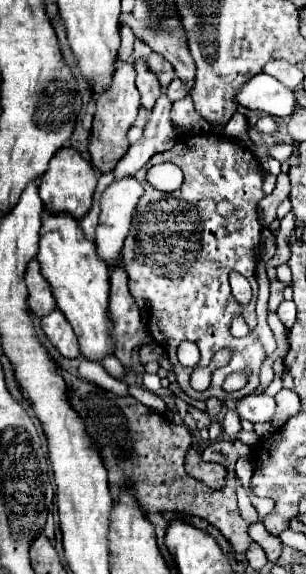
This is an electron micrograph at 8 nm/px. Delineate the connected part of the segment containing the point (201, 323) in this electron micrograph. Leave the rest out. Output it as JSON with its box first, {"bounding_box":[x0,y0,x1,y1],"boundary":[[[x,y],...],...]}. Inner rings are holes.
{"bounding_box":[123,133,267,401],"boundary":[[[215,133],[181,135],[173,149],[157,153],[139,169],[137,181],[141,181],[143,185],[143,195],[137,203],[131,231],[125,239],[123,267],[129,277],[131,295],[145,299],[151,307],[149,331],[153,341],[165,347],[167,357],[175,367],[177,381],[191,399],[205,401],[209,397],[215,397],[219,401],[225,401],[241,399],[253,393],[259,387],[259,369],[267,359],[259,337],[253,333],[253,327],[257,325],[255,263],[259,261],[261,251],[261,223],[257,207],[259,201],[265,197],[263,169],[259,161],[251,151],[243,149],[237,141],[229,137],[221,137]],[[165,161],[175,163],[185,175],[181,189],[167,195],[153,191],[153,187],[145,181],[147,169]],[[231,271],[247,277],[253,287],[253,299],[247,305],[239,305],[231,295]],[[237,315],[241,315],[251,327],[249,335],[245,335],[243,339],[235,339],[229,331],[231,321]],[[185,339],[193,341],[201,351],[197,367],[207,367],[213,353],[219,349],[227,347],[233,351],[229,365],[213,371],[211,385],[203,393],[197,393],[189,385],[193,369],[181,367],[181,363],[177,361],[177,347]],[[247,367],[253,367],[249,383],[235,393],[225,393],[221,387],[225,377]]]}

